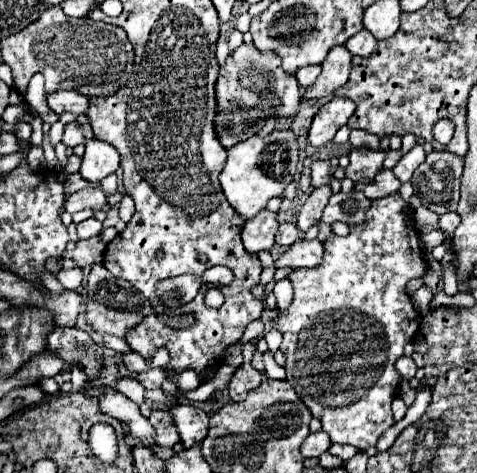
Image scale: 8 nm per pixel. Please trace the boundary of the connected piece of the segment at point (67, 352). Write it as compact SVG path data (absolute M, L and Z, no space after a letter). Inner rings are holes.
M55 328L55 332L49 334L49 350L67 364L81 362L89 378L97 378L103 364L103 348L79 328Z

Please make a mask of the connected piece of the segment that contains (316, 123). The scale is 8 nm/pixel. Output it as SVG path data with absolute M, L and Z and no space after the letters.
M333 98L327 102L313 118L311 130L309 130L309 144L319 148L333 140L335 132L347 124L347 120L353 116L355 104L347 98Z

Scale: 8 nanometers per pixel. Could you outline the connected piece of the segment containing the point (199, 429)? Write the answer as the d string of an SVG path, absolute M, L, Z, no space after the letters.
M177 404L169 412L173 418L173 424L177 426L181 444L185 448L201 444L201 440L205 438L205 432L209 430L209 416L201 408L195 408L189 404L185 406Z

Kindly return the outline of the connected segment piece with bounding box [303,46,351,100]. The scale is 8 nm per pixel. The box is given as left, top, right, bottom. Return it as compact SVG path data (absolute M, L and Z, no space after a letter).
M345 46L331 48L331 52L327 54L327 58L323 60L321 66L323 66L323 72L321 72L319 78L303 92L303 100L323 98L323 96L335 92L337 88L341 88L341 86L349 80L351 54L347 52Z

